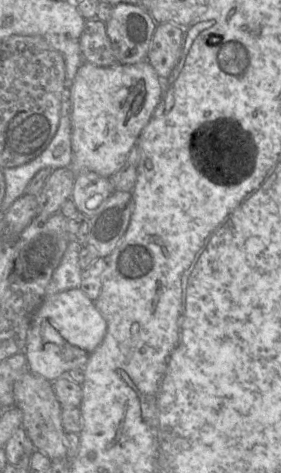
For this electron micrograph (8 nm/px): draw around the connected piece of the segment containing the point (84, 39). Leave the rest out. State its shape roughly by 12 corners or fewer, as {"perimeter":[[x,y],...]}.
{"perimeter":[[87,19],[80,37],[84,62],[119,63],[106,22]]}

